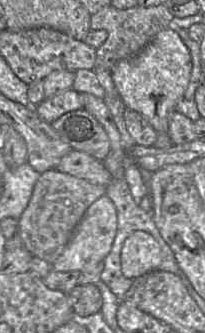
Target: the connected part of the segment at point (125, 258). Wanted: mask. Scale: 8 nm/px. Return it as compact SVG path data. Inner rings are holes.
M135 231L125 239L120 258L122 274L128 279L135 279L157 269L161 251L151 234Z

